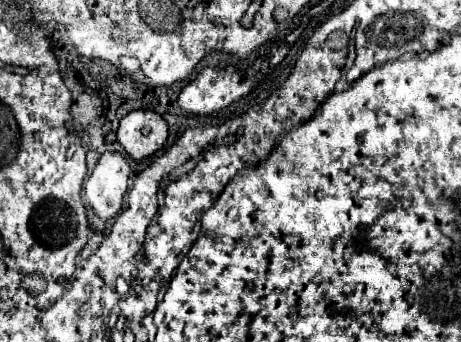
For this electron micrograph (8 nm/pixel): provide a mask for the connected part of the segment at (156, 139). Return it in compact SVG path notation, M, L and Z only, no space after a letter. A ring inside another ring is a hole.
M132 110L120 120L118 142L134 160L158 152L168 138L168 124L154 110Z

